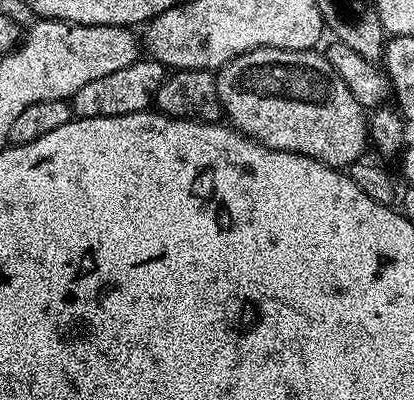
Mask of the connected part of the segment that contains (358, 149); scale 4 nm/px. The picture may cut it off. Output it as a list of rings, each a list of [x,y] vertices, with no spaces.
[[[260,47],[236,55],[216,72],[219,101],[233,130],[256,143],[348,169],[367,149],[367,111],[319,52]]]

